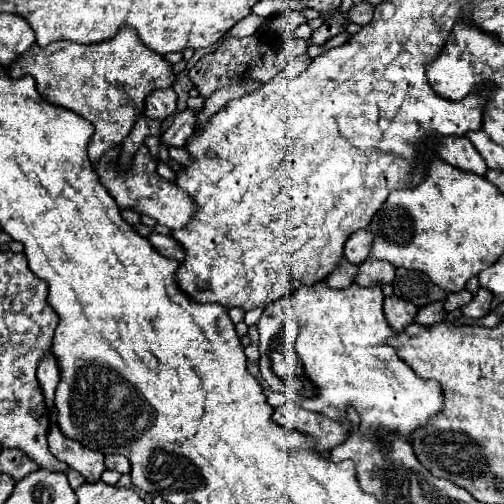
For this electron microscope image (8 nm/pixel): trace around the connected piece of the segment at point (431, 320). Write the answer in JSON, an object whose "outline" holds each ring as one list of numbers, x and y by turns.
{"outline":[[436,302,436,304,428,304,428,306,420,308,414,322,422,324,422,326,432,326,432,324,442,322,444,316,446,316,446,312,444,312,444,308,442,308,442,302]]}

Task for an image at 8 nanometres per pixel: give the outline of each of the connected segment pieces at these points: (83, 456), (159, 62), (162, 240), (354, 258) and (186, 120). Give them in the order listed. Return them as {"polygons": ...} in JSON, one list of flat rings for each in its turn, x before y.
{"polygons":[[[58,426,50,428,50,432,48,432,48,446,50,446,50,452,60,462,64,462,70,468,74,468,76,472,80,472,86,478,86,482,100,480,102,472,106,470,104,454,94,452,90,448,84,448,80,442,62,436]],[[126,26,120,28,114,38,100,44,52,42,46,48,34,44,10,68,10,76,26,74,36,80,36,88,46,102,72,110,94,124,94,136,88,144,92,164,108,150,122,146,122,140,142,116,150,92,168,86,172,88,176,82,172,64,166,62,164,56,150,52,136,36,136,30]],[[152,234,148,240,150,240,150,244,152,244,158,252,162,252,164,256,170,256,170,258,178,260,180,264,184,262,186,252,184,252,184,246,180,246,180,242,178,242,176,238,172,238,172,236,162,236,162,234]],[[368,230,354,232,344,246,344,258,350,264,362,264,370,254,370,244,372,244,372,234]],[[184,110,174,116,174,122,170,128,162,134,162,144,166,148,170,146,186,146,188,138,194,134,194,124,196,124,196,112,194,110]]]}

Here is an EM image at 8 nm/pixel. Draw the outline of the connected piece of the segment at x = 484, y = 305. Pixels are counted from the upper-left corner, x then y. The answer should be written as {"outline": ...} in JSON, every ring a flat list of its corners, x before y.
{"outline":[[480,288,478,294,466,306,462,306,462,316,470,318,470,320,482,318,490,312,490,302,492,302,492,292]]}

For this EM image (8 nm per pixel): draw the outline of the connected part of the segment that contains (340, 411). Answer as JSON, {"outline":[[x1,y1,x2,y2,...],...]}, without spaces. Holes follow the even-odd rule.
{"outline":[[324,282,314,286,298,288,290,296,284,296,269,304,258,320,260,332,260,372,272,390,284,394,286,400,294,404,330,416,332,420,346,420,346,410,352,406,362,420,364,434,390,450,390,440,384,434,400,434,412,444,412,432,424,426,432,416,442,412,444,406,444,392,440,382,424,380,412,372,412,368,400,360,396,350,386,342,392,338,392,328,382,312,382,290,378,286,360,288,352,284,344,290,332,290],[280,340,280,374,272,366,272,346]]}

